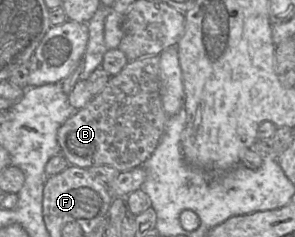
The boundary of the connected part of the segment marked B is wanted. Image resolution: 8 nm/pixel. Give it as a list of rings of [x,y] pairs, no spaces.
[[[146,56],[128,62],[84,108],[74,111],[59,128],[57,141],[70,165],[85,169],[108,165],[124,172],[142,166],[152,155],[164,134],[168,118],[160,94],[160,57]]]

